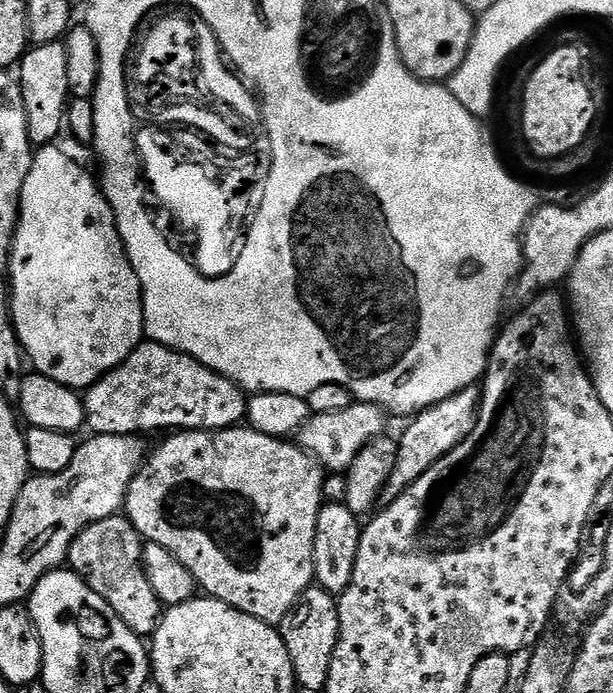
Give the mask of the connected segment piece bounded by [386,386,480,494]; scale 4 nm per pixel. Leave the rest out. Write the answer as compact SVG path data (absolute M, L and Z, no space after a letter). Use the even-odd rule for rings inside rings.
M473 386L464 388L461 392L455 392L450 398L438 402L429 408L423 408L415 416L407 421L408 429L398 436L396 445L396 460L393 462L391 472L388 475L386 488L392 494L399 494L426 474L434 462L438 462L454 446L468 436L469 430L476 424L476 414L480 407L480 388Z

